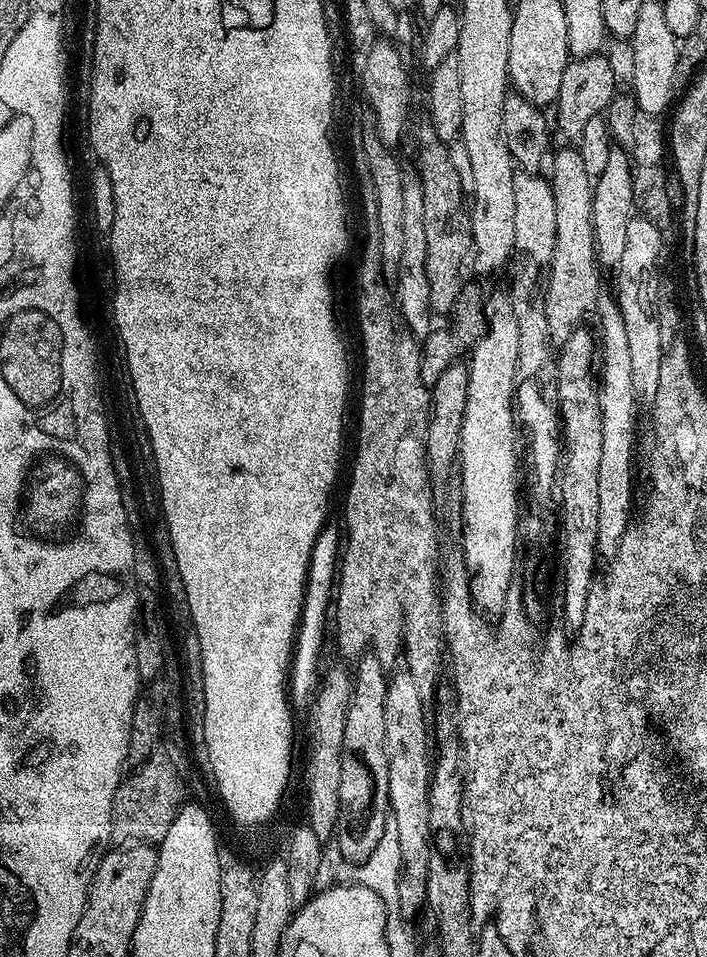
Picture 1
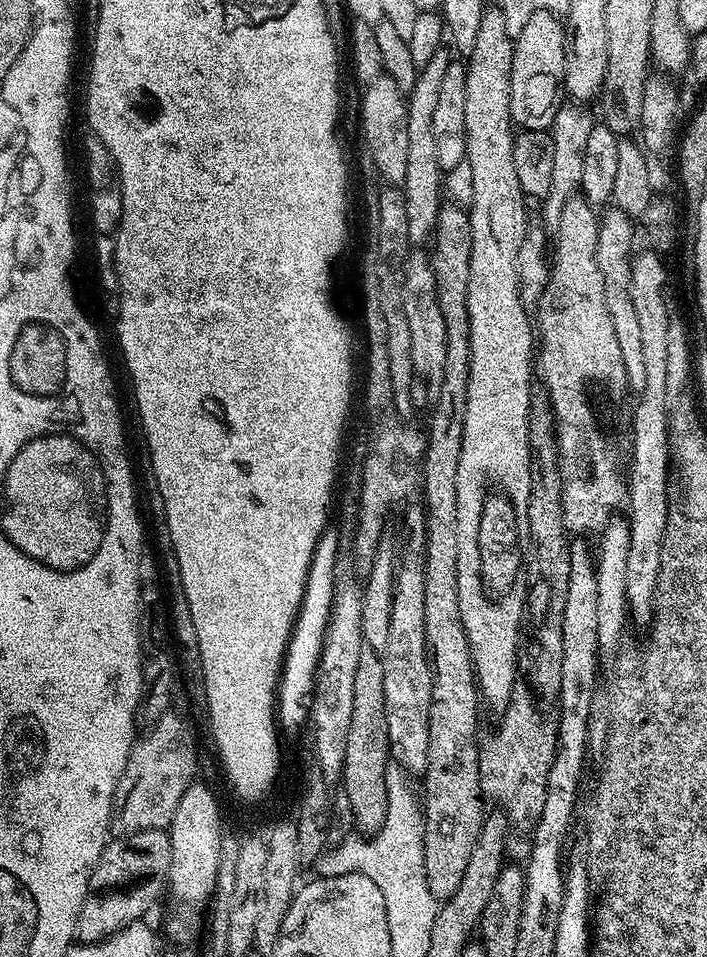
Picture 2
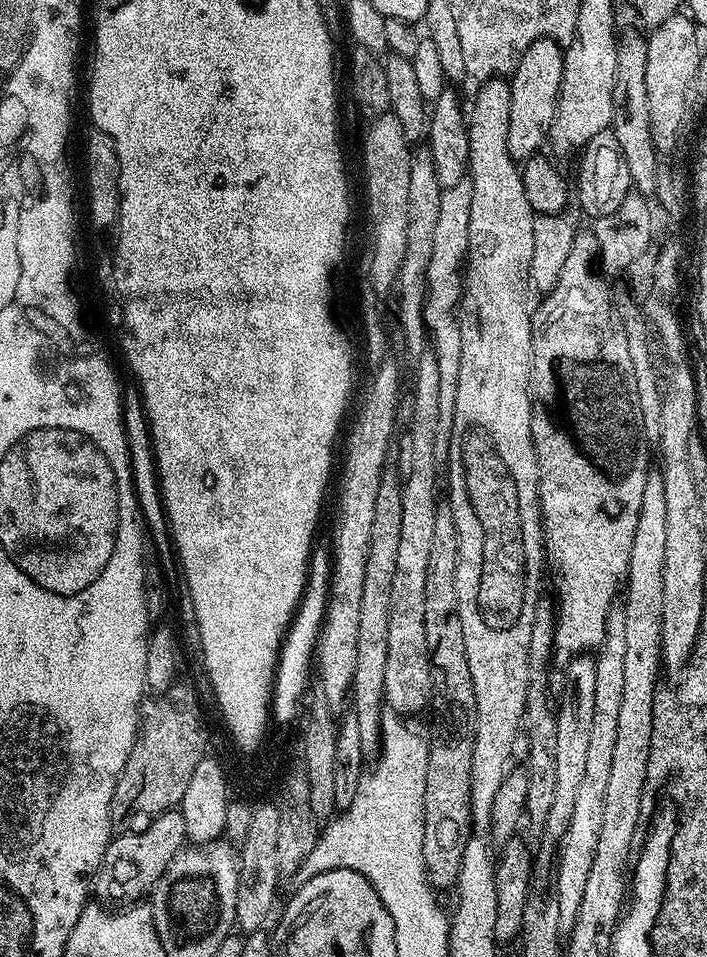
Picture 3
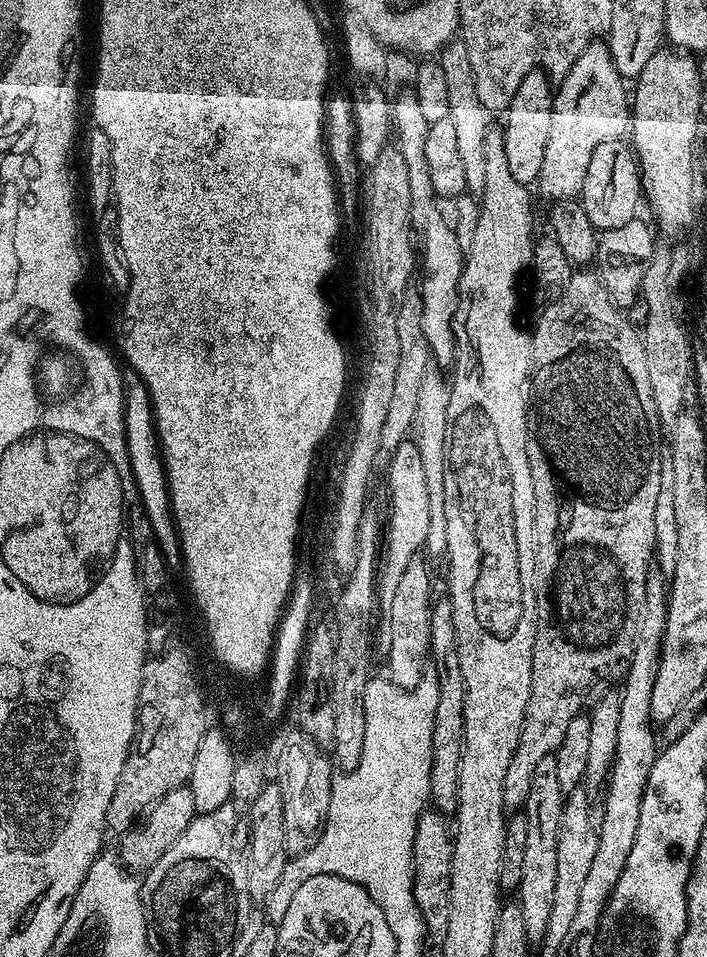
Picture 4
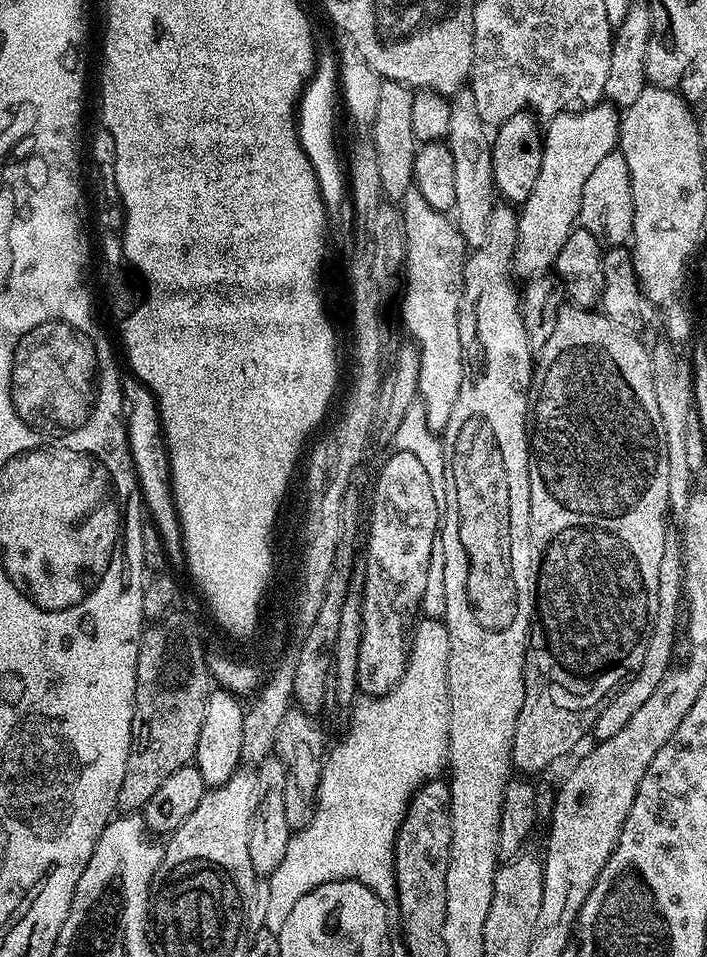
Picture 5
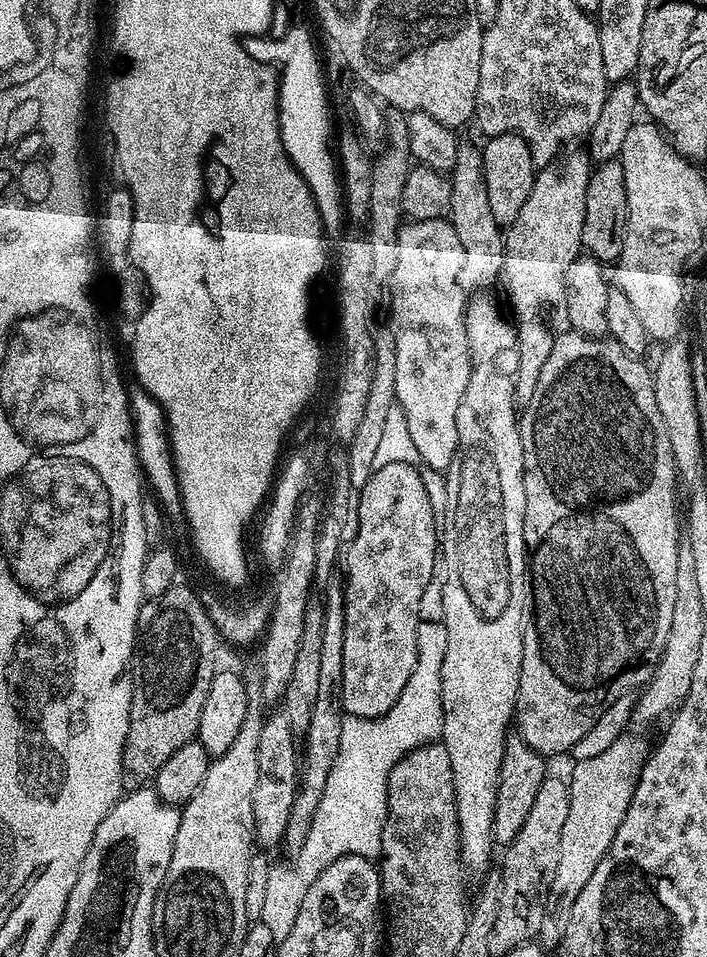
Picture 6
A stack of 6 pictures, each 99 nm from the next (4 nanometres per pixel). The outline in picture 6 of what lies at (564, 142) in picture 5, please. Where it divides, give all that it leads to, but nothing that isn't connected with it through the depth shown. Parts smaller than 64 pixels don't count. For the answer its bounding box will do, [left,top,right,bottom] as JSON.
[499,150,594,314]

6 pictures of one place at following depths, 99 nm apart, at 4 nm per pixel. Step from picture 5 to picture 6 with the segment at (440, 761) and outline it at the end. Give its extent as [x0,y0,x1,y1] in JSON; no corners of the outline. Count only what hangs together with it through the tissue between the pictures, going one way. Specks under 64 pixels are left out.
[259,619,448,941]

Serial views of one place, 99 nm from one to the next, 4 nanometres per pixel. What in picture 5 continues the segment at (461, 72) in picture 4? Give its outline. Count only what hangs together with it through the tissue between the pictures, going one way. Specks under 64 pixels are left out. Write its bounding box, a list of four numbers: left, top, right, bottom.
[446,86,498,249]

